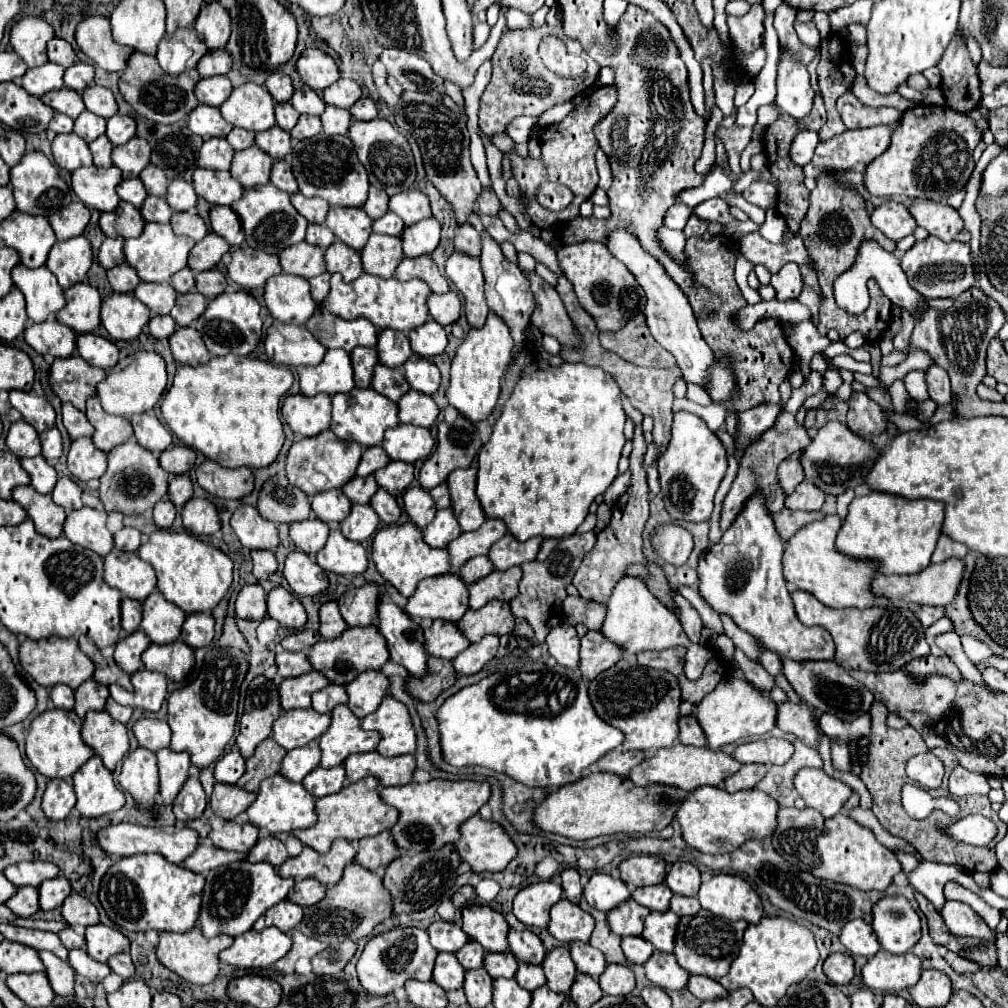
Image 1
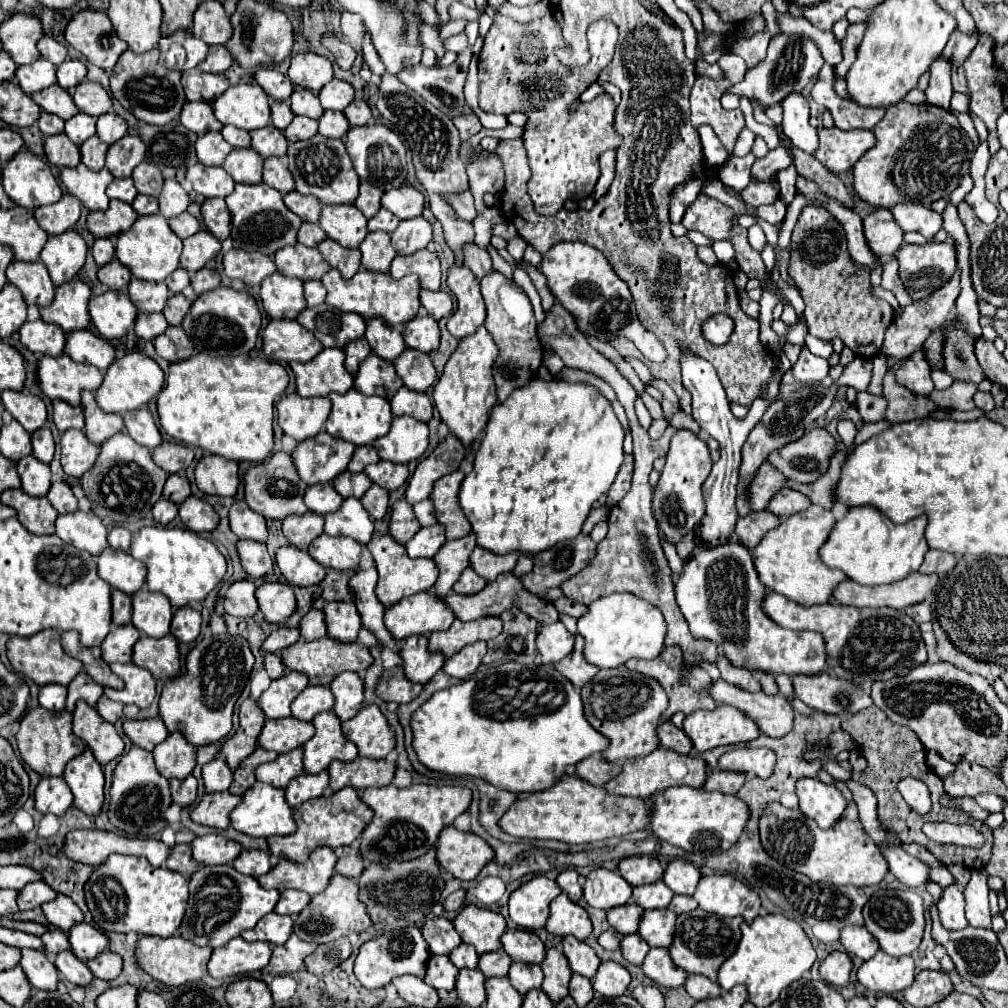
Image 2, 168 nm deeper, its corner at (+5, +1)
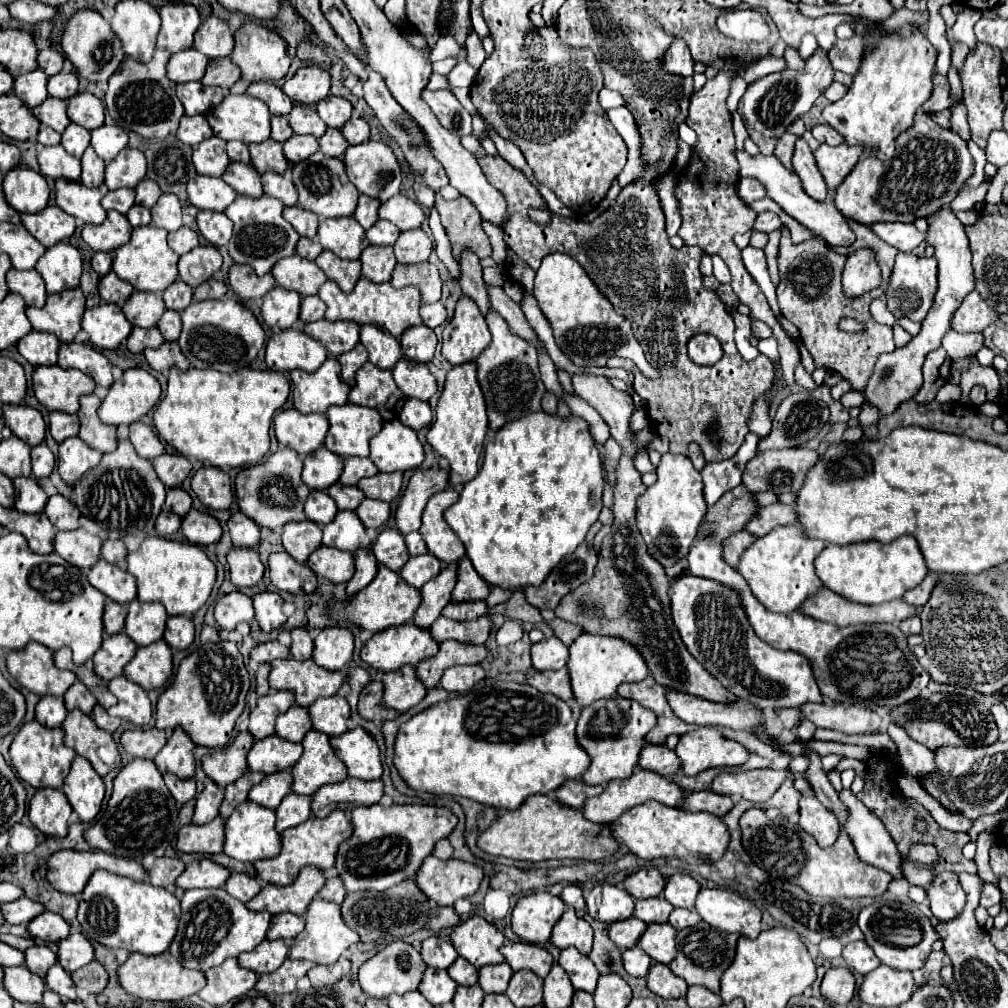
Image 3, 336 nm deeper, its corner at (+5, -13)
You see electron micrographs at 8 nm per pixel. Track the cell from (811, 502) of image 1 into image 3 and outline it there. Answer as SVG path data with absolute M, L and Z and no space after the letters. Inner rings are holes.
M776 502L772 506L760 508L758 514L748 522L746 530L756 536L766 536L770 530L774 530L778 526L790 526L796 522L798 522L798 516L794 516L794 506Z

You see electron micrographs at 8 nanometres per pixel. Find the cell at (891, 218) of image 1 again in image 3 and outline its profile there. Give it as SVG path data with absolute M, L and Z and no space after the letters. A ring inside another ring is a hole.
M860 248L848 256L848 262L842 272L842 286L846 296L856 298L872 288L880 286L880 264L876 260L876 252L870 248Z

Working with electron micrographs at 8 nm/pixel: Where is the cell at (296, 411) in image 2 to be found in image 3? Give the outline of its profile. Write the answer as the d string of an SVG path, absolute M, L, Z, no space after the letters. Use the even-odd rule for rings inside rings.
M282 410L274 416L274 432L282 446L306 456L324 444L328 420L324 414L302 414L298 410Z

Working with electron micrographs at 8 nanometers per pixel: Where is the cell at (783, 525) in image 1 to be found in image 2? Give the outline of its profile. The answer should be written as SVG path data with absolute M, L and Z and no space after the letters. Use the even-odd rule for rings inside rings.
M766 510L746 514L746 516L738 518L736 528L734 528L734 538L738 538L738 542L742 546L752 550L768 530L778 526L778 522L782 522L782 518L778 518Z

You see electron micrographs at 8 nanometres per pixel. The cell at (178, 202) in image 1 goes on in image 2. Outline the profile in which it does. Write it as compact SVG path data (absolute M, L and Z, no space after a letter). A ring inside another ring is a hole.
M166 180L158 196L158 204L160 204L160 214L166 218L172 218L186 212L190 200L188 200L186 190L176 180Z

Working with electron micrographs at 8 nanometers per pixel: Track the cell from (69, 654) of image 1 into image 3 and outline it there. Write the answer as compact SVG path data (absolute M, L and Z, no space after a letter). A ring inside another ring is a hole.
M38 642L10 652L6 664L10 676L38 696L64 696L76 682L76 676L70 670L60 670L54 666L52 652Z

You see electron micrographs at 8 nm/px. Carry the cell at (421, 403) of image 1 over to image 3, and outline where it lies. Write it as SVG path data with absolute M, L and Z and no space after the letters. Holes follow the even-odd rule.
M406 400L402 412L400 412L400 422L410 426L412 430L422 430L432 422L432 410L428 402L422 400Z

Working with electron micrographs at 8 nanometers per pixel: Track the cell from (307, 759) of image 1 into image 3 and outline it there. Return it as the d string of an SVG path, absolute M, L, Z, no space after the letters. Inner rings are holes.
M286 770L286 772L270 774L262 782L258 782L250 790L250 800L274 810L274 808L278 808L282 798L290 792L292 792L292 776L290 776L290 770Z

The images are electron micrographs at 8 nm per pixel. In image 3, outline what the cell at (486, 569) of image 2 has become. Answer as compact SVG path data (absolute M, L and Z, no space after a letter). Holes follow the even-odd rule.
M464 556L458 562L458 584L452 592L452 600L454 602L462 602L462 600L486 600L490 594L490 586L486 584L486 580L482 580L478 576L478 572L474 572L474 566L470 564L470 558Z

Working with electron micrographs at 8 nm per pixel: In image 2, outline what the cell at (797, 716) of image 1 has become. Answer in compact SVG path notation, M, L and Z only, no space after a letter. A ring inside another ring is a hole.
M724 680L712 682L706 692L712 696L712 700L716 704L720 704L720 706L728 704L728 706L734 706L736 710L744 712L748 718L752 718L758 724L760 732L764 732L768 736L784 736L792 728L792 718L794 718L792 716L792 706L782 696L768 696L764 692L748 692L748 690L742 690L740 686L732 686Z

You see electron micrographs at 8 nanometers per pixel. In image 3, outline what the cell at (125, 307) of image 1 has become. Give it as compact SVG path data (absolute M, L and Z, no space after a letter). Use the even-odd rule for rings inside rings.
M104 302L84 312L82 330L88 334L90 342L96 348L114 350L130 336L132 324L126 320L118 304Z

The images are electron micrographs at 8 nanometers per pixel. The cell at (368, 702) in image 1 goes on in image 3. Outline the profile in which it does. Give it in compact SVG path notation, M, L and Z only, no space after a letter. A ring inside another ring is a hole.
M334 694L330 698L320 698L308 710L316 730L328 736L340 736L348 730L346 722L350 718L350 704L344 696Z

